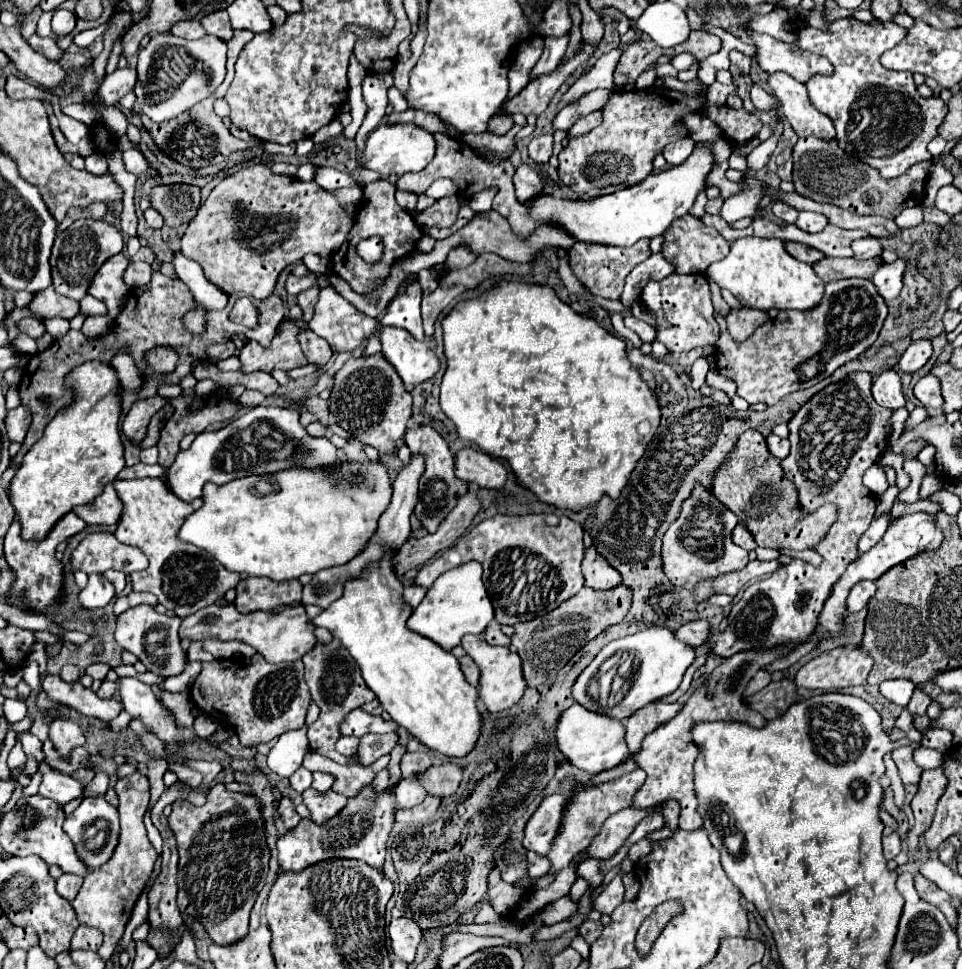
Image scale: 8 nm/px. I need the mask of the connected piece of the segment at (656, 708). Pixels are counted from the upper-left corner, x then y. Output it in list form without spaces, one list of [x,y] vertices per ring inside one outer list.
[[[649,703],[643,709],[635,711],[629,721],[627,721],[627,733],[625,733],[625,741],[629,745],[629,751],[635,753],[641,747],[641,739],[651,733],[655,727],[667,723],[671,717],[675,717],[679,713],[681,705],[679,703]]]

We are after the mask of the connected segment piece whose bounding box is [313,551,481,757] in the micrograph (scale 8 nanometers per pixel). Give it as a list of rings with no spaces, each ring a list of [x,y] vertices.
[[[385,551],[381,561],[369,563],[359,577],[345,581],[343,595],[337,601],[333,601],[329,609],[317,615],[313,623],[317,627],[329,629],[331,635],[343,643],[343,647],[361,667],[361,675],[367,687],[377,695],[383,709],[391,715],[393,721],[405,727],[411,735],[415,735],[427,747],[447,757],[463,757],[473,749],[479,737],[481,725],[479,725],[479,709],[475,705],[477,689],[463,679],[459,663],[449,651],[441,649],[435,641],[407,629],[405,623],[413,609],[403,599],[403,583],[393,567],[395,557],[397,557],[397,551]]]

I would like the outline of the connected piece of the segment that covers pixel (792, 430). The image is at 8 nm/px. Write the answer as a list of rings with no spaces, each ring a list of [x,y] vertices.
[[[853,371],[847,379],[831,383],[815,393],[791,417],[787,423],[791,453],[781,461],[781,467],[797,487],[801,513],[811,513],[825,503],[833,503],[837,505],[837,521],[825,539],[815,545],[815,551],[823,557],[819,567],[803,559],[793,559],[773,571],[765,581],[753,583],[741,593],[727,617],[727,629],[711,629],[707,641],[711,653],[731,657],[743,649],[801,643],[813,633],[831,585],[841,577],[847,565],[859,557],[857,541],[873,521],[877,499],[861,479],[887,449],[887,423],[891,415],[893,409],[885,409],[873,399],[871,375],[867,371]]]

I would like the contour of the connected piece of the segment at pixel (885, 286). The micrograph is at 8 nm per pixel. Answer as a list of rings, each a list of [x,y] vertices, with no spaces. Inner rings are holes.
[[[899,257],[893,263],[883,263],[875,271],[875,287],[883,295],[885,301],[895,299],[903,289],[903,273],[907,267],[907,259]]]

